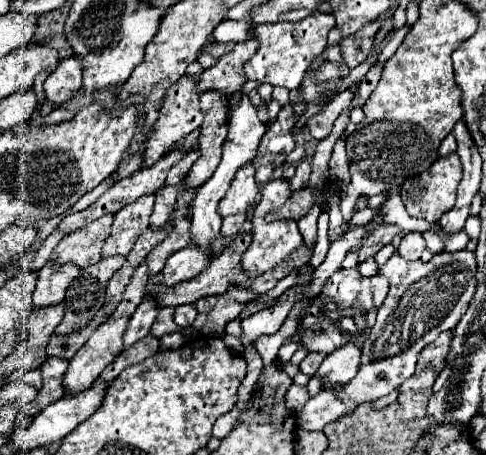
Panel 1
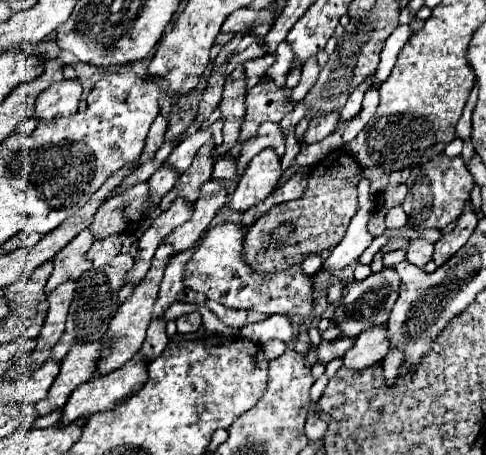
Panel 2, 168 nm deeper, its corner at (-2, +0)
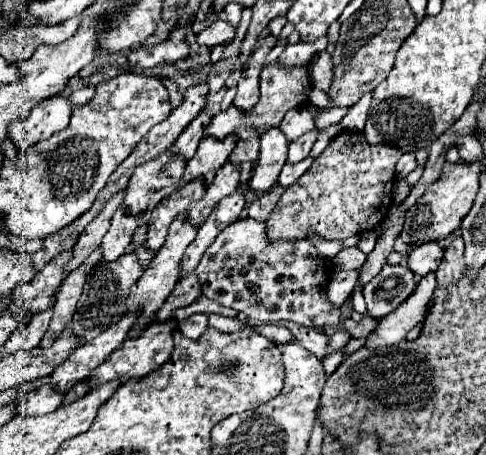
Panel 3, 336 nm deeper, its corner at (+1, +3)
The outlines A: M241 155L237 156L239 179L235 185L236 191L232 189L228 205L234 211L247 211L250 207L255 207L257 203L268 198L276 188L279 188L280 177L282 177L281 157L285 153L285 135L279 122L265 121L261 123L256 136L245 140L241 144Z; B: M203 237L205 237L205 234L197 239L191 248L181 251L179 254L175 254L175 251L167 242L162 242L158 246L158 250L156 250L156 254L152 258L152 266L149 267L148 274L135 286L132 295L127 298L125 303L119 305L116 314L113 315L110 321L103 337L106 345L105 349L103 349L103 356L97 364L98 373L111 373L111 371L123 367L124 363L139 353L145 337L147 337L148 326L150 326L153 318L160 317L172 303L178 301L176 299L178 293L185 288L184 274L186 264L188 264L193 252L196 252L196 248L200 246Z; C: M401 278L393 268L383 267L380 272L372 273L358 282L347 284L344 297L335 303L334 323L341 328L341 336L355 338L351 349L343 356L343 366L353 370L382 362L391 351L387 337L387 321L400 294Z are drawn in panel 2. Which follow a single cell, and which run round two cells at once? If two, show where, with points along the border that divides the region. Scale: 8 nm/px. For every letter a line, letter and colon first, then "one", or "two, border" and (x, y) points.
A: two, border (280, 157), (270, 147), (264, 148), (250, 160), (240, 175)
B: two, border (175, 254), (164, 268), (158, 294), (152, 308), (153, 317)
C: two, border (386, 324), (380, 323), (371, 326), (354, 337)

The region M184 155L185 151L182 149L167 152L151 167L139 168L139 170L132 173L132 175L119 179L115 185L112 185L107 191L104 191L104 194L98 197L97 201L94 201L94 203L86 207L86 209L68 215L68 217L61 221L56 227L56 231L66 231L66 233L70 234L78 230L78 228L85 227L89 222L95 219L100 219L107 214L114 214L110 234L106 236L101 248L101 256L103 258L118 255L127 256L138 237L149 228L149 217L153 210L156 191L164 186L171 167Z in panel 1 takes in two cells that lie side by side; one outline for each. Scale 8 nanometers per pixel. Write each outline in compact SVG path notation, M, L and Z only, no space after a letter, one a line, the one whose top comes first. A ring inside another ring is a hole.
M182 149L167 152L151 167L139 168L139 170L132 173L132 175L119 179L115 185L112 185L112 187L107 189L107 191L104 191L104 194L101 197L98 197L97 201L94 201L94 203L86 207L86 209L68 215L68 217L61 221L61 223L56 227L56 231L66 231L66 233L70 234L71 232L78 230L78 228L85 227L89 222L94 221L95 219L100 219L102 216L107 214L117 213L117 211L122 209L122 207L129 203L133 203L133 201L139 199L140 196L155 194L160 187L164 186L171 167L173 167L174 164L184 155L185 151Z
M155 194L143 195L114 214L110 234L101 248L103 258L127 256L136 240L149 228Z

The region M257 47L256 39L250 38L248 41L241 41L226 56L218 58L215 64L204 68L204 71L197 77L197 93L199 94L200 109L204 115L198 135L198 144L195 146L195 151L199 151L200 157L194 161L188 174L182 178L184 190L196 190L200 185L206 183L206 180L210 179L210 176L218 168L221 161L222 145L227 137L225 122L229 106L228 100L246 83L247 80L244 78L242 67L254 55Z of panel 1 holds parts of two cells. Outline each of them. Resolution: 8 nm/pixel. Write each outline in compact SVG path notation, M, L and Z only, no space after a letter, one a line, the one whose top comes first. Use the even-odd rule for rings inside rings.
M256 39L241 41L226 56L217 59L217 62L197 77L197 93L199 96L208 91L216 91L218 94L230 98L238 92L246 83L242 67L244 63L254 55L258 47Z
M208 91L199 96L200 109L204 115L198 144L195 151L200 157L194 161L188 174L182 178L184 190L196 190L214 174L221 161L222 145L226 141L229 98L216 91Z

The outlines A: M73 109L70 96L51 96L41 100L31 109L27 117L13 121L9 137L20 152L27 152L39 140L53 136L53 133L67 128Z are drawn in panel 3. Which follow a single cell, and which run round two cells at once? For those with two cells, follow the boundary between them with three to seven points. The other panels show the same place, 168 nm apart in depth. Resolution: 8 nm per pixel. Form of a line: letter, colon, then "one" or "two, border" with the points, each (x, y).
A: one

